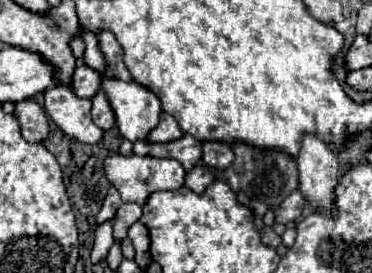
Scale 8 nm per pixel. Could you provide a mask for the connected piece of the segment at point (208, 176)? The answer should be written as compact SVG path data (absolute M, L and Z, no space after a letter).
M195 165L187 175L185 175L185 187L189 187L195 193L203 193L209 183L215 181L213 171L207 165Z

